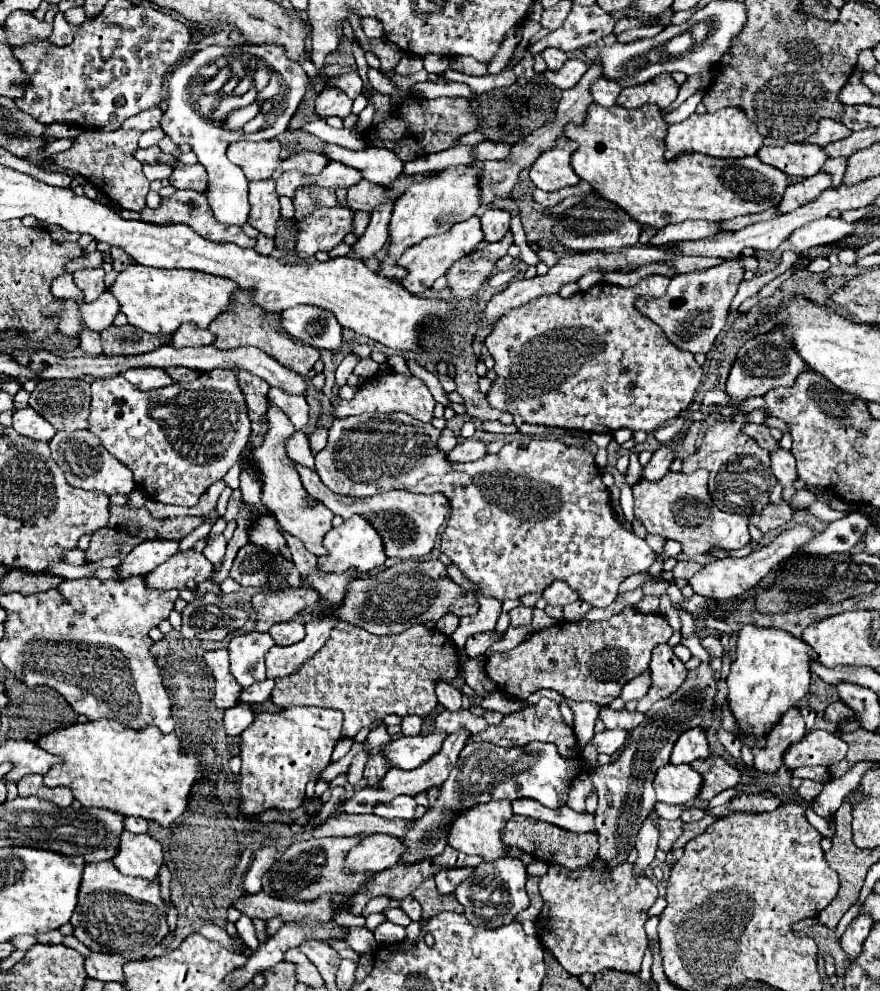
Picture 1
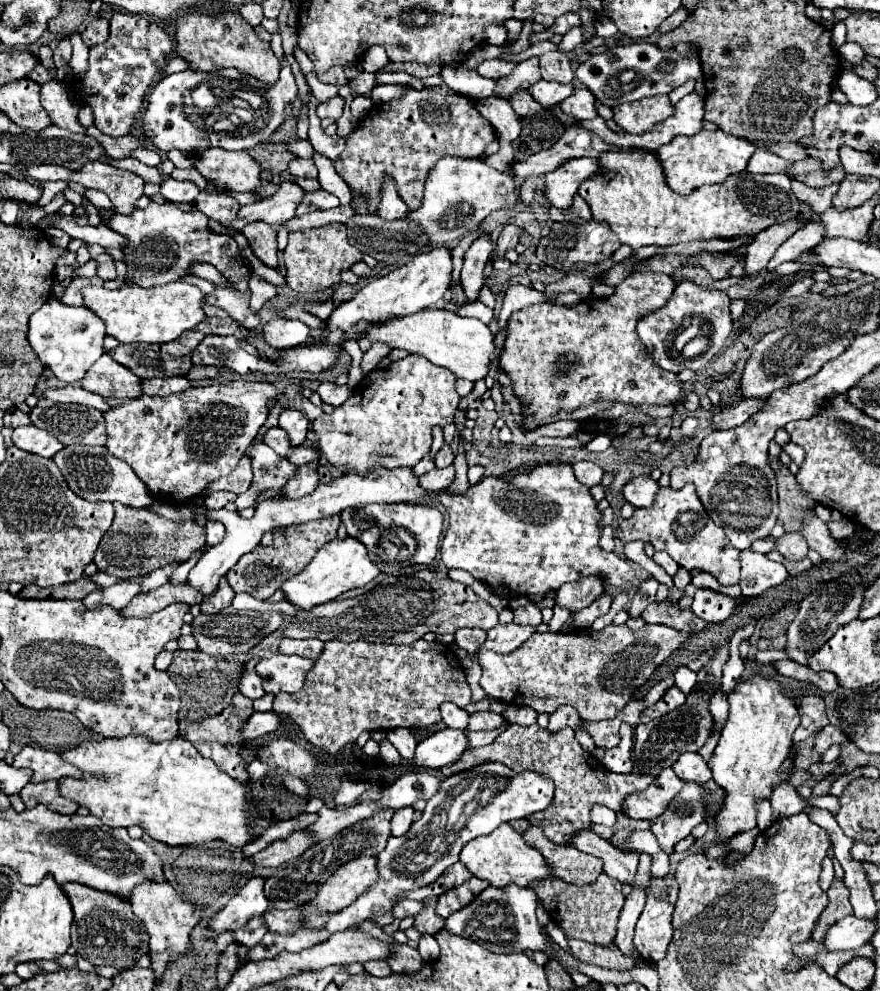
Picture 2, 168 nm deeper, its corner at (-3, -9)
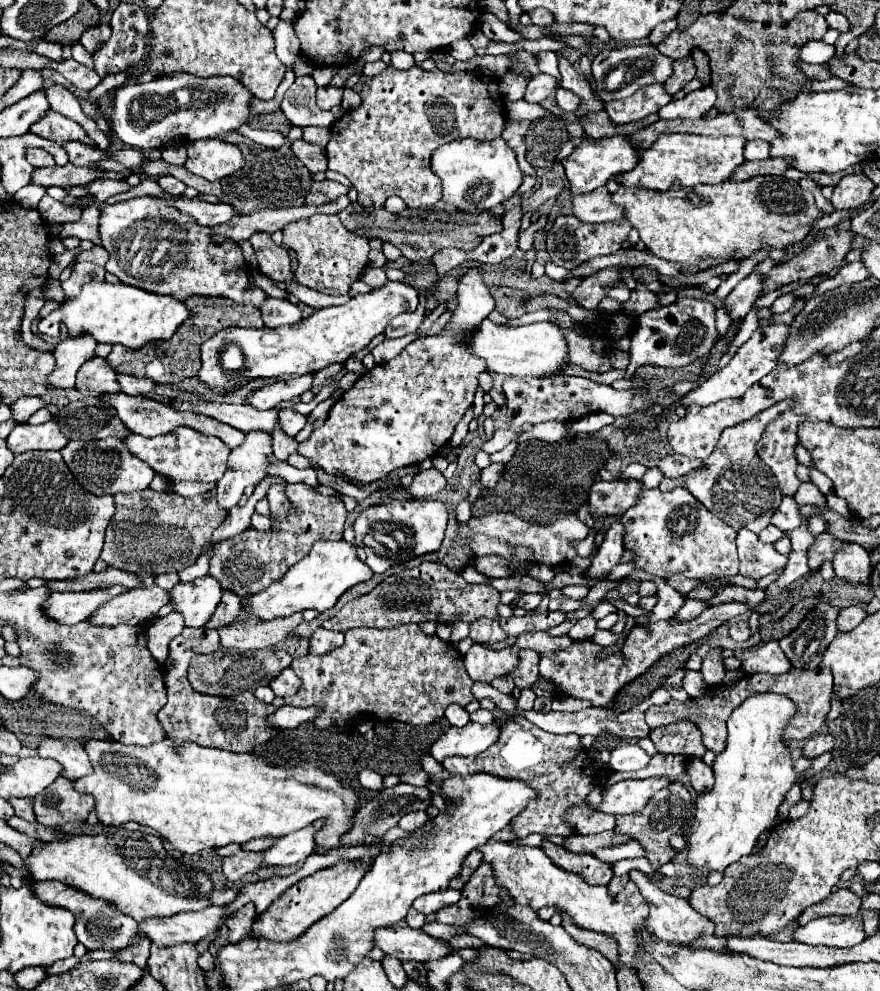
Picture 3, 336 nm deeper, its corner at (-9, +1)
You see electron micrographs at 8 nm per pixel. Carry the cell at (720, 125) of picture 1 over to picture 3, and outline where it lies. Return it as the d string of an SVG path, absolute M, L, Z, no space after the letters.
M671 133L661 135L641 157L639 165L633 171L619 173L615 181L623 187L645 187L653 191L667 191L679 181L683 187L693 187L701 183L723 183L729 175L739 167L745 149L743 137L705 137L705 135L687 135L687 133Z

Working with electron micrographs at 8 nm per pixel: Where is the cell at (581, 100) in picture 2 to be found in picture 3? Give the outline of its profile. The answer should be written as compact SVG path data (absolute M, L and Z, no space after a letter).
M557 89L557 105L563 109L563 111L567 111L567 113L571 113L571 111L575 111L575 105L579 105L579 97L573 97L567 89Z

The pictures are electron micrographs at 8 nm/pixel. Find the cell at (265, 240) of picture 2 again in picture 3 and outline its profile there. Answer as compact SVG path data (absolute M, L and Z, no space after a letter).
M255 233L255 237L249 239L251 247L255 249L257 257L257 267L261 275L275 283L291 283L293 273L291 273L291 257L285 247L275 245L271 235L267 233Z

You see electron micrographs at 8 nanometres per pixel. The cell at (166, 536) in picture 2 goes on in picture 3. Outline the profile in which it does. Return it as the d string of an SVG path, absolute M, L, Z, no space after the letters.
M141 491L141 493L119 493L115 495L115 515L105 531L105 547L101 551L101 559L117 569L131 571L131 573L169 573L169 571L183 571L185 567L193 565L201 553L205 553L211 541L213 531L223 523L225 511L217 505L215 497L181 497L173 491L157 493L157 491Z

